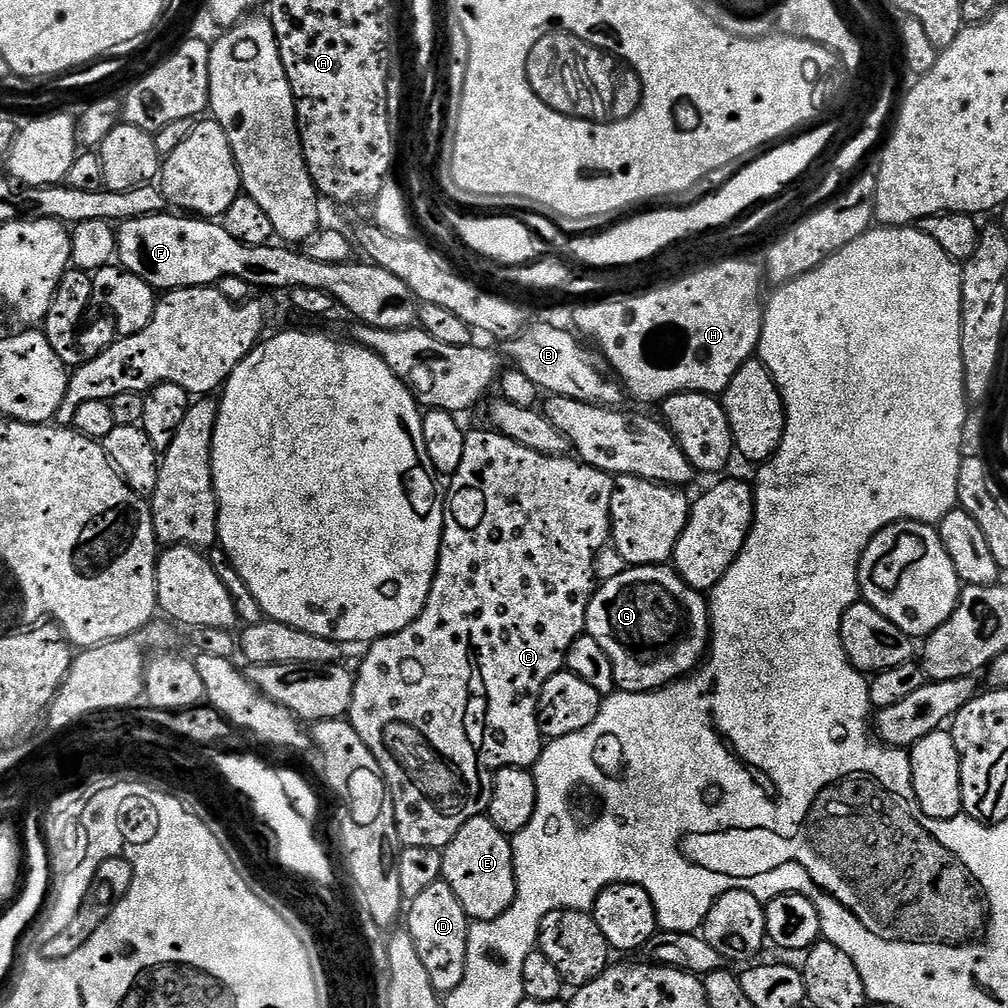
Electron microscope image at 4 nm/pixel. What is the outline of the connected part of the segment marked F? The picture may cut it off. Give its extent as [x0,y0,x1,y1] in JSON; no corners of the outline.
[116,214,418,330]

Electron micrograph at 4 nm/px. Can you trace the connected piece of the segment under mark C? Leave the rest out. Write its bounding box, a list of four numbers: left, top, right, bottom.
[346,430,615,849]

